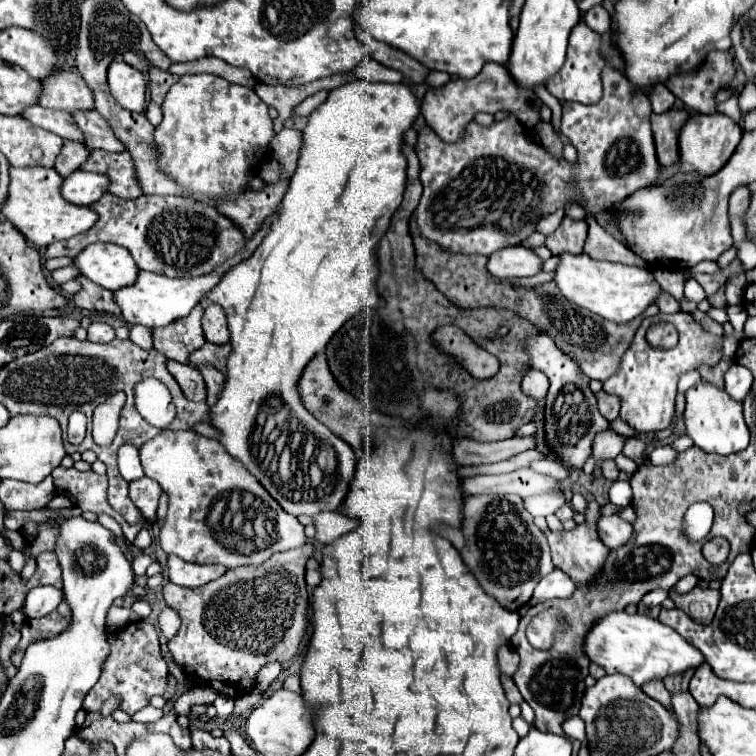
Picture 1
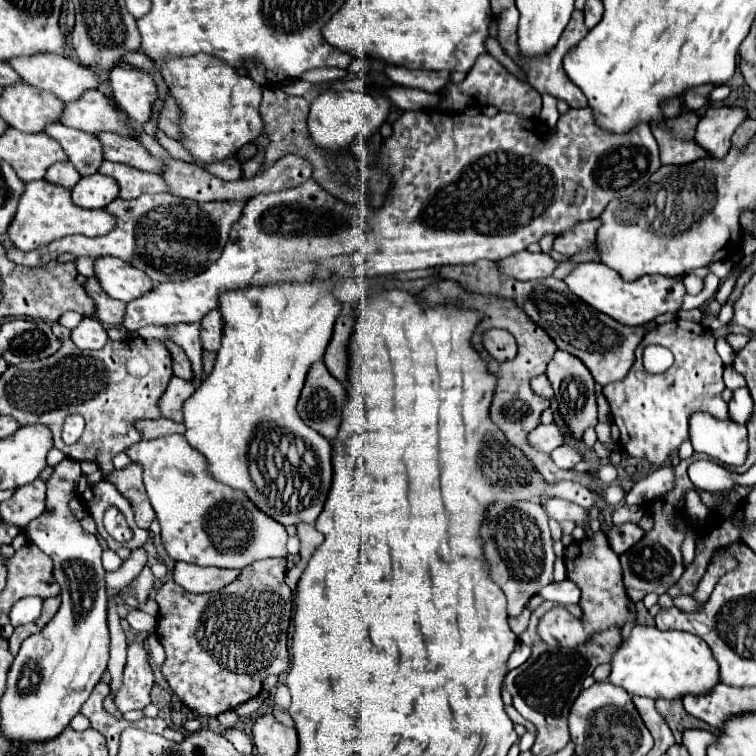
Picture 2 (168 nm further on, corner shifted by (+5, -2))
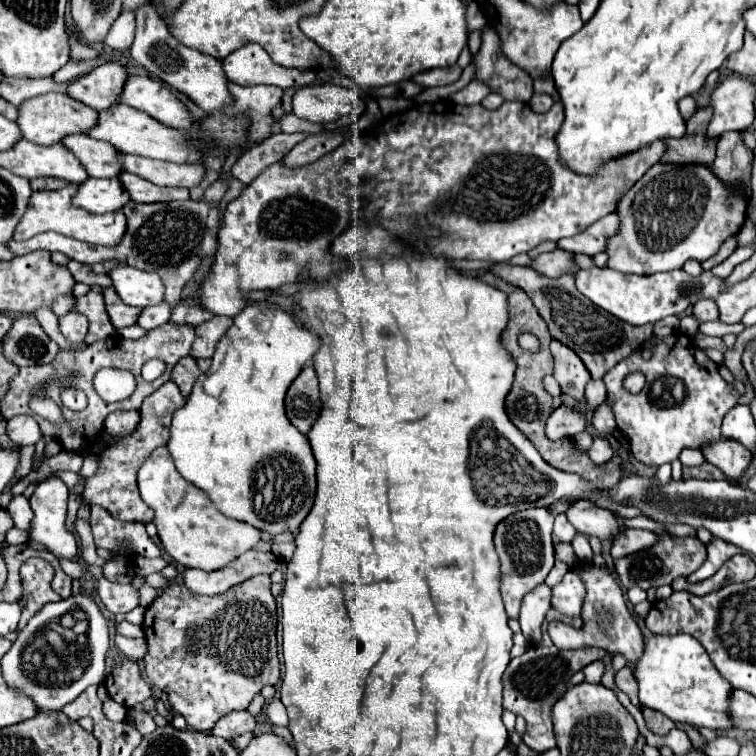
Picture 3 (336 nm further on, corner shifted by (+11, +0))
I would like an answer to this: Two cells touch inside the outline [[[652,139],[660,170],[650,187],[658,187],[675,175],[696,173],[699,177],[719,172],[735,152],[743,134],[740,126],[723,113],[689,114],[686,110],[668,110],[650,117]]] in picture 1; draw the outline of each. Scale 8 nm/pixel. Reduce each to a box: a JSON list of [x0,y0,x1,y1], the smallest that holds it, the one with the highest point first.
[[651,109,688,167],[650,114,742,187]]

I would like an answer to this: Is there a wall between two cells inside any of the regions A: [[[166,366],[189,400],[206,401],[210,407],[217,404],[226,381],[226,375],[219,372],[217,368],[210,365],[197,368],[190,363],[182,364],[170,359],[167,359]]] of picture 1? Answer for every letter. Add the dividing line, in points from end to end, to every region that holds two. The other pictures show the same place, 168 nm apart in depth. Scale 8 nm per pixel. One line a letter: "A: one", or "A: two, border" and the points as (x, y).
A: two, border (197, 368), (204, 380), (206, 400)

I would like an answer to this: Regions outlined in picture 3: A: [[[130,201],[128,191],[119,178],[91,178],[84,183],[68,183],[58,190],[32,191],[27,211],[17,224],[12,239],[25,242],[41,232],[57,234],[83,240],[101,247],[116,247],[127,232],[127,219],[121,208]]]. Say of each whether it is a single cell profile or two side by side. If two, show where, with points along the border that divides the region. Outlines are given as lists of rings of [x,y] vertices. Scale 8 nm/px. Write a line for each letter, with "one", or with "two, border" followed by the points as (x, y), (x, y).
A: two, border (77, 184), (70, 201), (75, 206), (97, 214), (120, 209)

